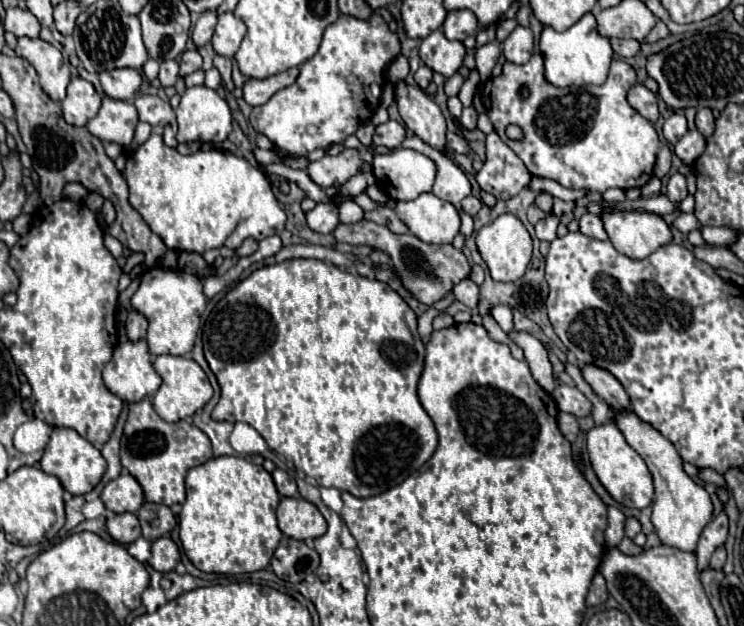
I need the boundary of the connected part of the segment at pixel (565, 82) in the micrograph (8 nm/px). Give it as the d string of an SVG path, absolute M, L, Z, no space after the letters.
M593 13L583 15L573 27L561 33L551 27L545 27L539 39L539 49L545 59L545 77L555 87L603 85L609 65L613 61L613 49L609 45L609 39L599 35Z

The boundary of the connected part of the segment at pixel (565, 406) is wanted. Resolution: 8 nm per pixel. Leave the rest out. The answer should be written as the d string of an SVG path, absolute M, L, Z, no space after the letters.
M557 385L553 391L553 399L559 407L559 411L571 413L575 417L587 417L591 415L591 401L575 387L569 385Z

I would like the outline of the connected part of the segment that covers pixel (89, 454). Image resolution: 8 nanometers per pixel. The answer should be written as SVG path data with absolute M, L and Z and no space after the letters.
M55 427L53 429L51 441L45 447L45 453L43 453L39 463L41 463L41 469L45 473L55 475L71 495L89 493L101 481L101 477L103 477L103 473L107 469L107 461L103 459L99 449L95 449L75 429L65 429L65 427Z

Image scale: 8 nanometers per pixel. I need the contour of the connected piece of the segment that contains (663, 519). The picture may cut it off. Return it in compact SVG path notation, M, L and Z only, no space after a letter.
M611 409L611 413L613 413L613 423L619 427L625 441L643 457L643 461L647 463L653 475L655 499L653 499L651 523L655 525L655 531L661 543L693 553L697 549L697 543L705 525L713 517L713 503L709 493L705 491L703 485L695 483L683 471L683 459L679 457L677 449L669 439L665 439L657 429L653 429L653 425L641 421L631 409L621 409L621 411Z

